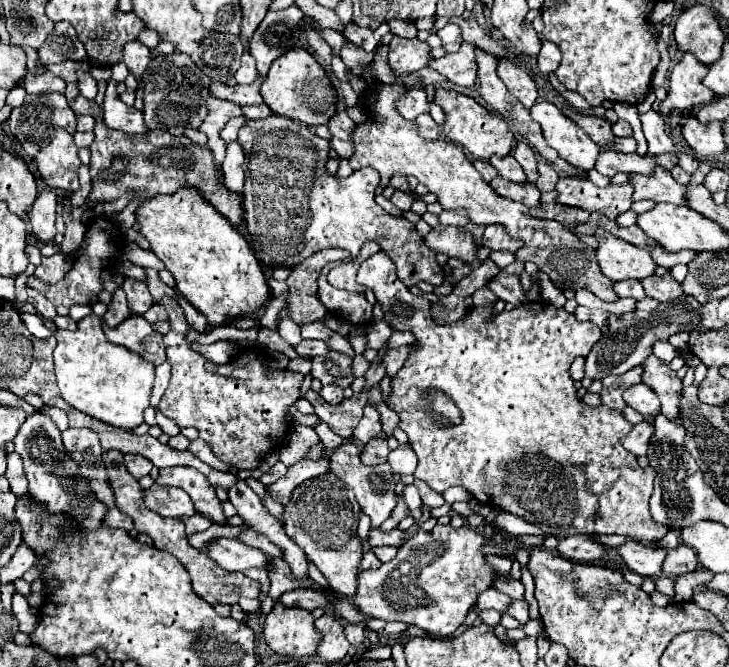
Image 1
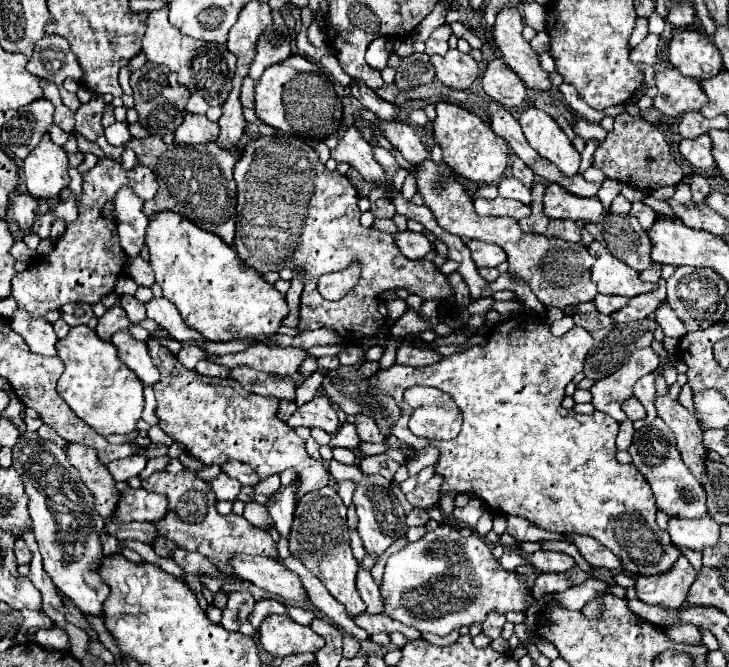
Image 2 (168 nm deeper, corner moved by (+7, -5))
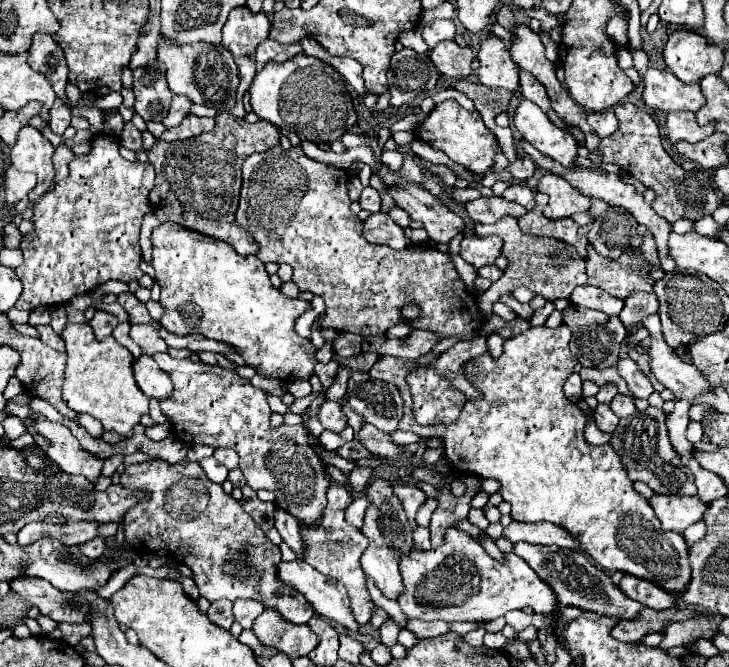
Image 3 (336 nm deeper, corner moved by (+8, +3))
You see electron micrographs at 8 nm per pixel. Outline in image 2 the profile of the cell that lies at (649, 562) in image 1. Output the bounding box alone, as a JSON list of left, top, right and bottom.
[569,534,625,572]

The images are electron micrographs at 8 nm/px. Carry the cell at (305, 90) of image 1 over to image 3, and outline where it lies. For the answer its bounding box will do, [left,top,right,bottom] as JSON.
[250,54,358,144]

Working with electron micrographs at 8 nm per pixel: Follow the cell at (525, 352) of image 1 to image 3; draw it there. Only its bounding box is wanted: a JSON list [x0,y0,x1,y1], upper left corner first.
[370,324,690,596]

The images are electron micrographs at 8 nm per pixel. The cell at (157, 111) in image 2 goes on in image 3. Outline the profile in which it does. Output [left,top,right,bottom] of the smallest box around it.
[134,60,172,122]

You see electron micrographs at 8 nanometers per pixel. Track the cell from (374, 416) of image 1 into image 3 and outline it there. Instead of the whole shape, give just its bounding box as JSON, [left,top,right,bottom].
[320,426,354,450]

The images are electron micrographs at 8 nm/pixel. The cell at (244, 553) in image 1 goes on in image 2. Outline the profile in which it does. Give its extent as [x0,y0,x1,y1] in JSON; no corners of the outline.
[231,554,307,602]

